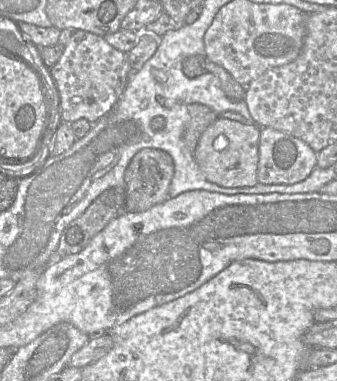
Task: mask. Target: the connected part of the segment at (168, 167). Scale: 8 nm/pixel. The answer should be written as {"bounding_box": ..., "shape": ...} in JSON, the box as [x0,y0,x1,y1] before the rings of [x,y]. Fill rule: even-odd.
{"bounding_box":[124,148,173,212],"shape":[[[155,148],[137,152],[124,174],[126,211],[143,212],[169,199],[173,175],[173,159],[167,152]]]}

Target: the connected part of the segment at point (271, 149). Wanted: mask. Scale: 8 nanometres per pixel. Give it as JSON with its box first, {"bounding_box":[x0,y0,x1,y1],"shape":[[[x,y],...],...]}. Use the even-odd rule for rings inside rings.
{"bounding_box":[257,128,317,184],"shape":[[[273,128],[260,129],[257,179],[262,184],[295,184],[305,180],[317,166],[317,152],[301,139]]]}

